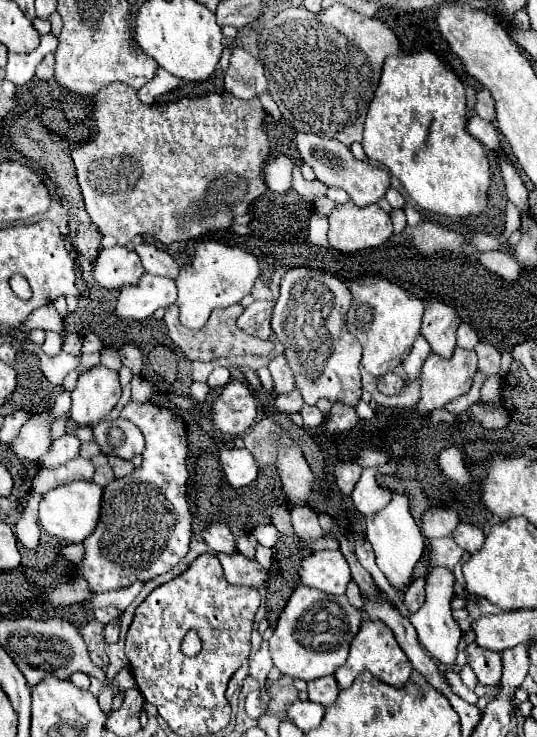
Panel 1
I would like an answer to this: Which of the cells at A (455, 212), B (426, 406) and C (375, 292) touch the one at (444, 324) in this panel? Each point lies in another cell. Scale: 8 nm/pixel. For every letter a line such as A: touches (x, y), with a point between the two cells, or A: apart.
A: apart
B: touches (442, 356)
C: touches (422, 318)

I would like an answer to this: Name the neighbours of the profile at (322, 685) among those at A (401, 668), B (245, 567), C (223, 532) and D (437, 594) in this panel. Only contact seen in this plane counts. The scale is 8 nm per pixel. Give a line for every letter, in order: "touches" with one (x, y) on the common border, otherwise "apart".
A: touches (336, 680)
B: apart
C: apart
D: apart

